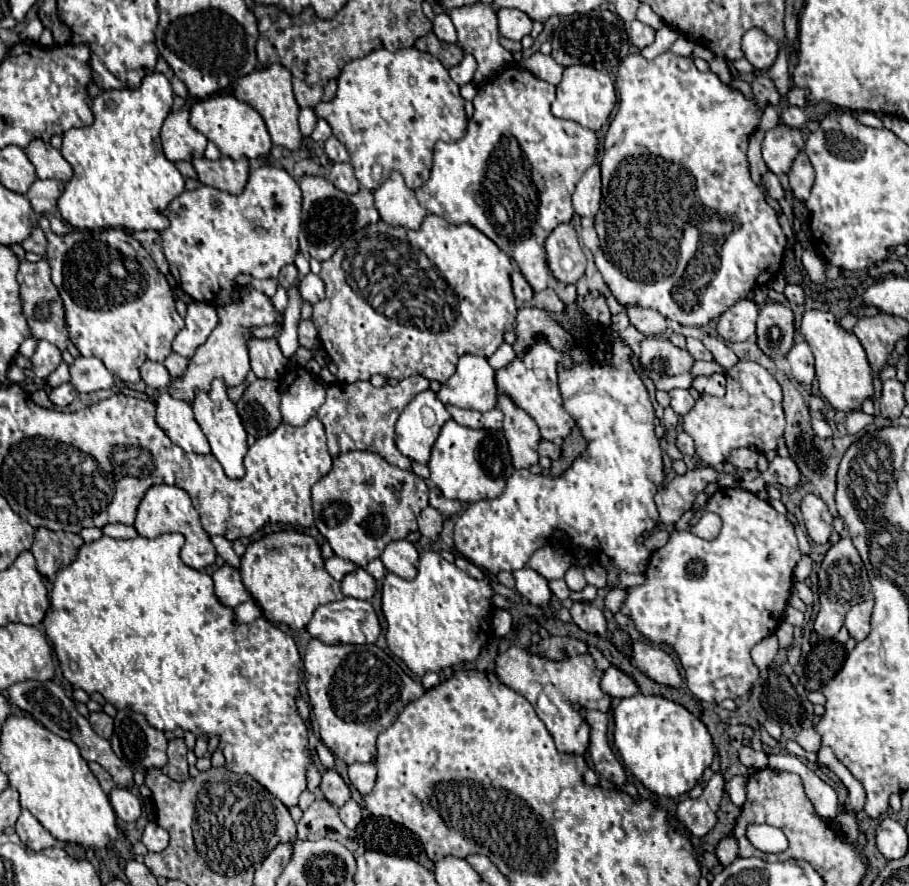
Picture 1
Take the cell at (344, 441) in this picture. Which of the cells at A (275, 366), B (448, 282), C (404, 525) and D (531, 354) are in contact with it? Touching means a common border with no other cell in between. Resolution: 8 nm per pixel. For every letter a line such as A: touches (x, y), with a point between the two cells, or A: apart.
A: apart
B: touches (416, 374)
C: touches (375, 454)
D: apart

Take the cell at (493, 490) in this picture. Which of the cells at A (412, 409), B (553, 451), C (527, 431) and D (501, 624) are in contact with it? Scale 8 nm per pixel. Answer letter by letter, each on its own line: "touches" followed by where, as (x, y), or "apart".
A: touches (436, 439)
B: apart
C: touches (508, 448)
D: apart

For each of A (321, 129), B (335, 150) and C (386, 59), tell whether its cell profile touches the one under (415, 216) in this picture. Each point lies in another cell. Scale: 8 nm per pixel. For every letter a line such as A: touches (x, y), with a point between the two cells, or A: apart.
A: apart
B: apart
C: touches (402, 177)

